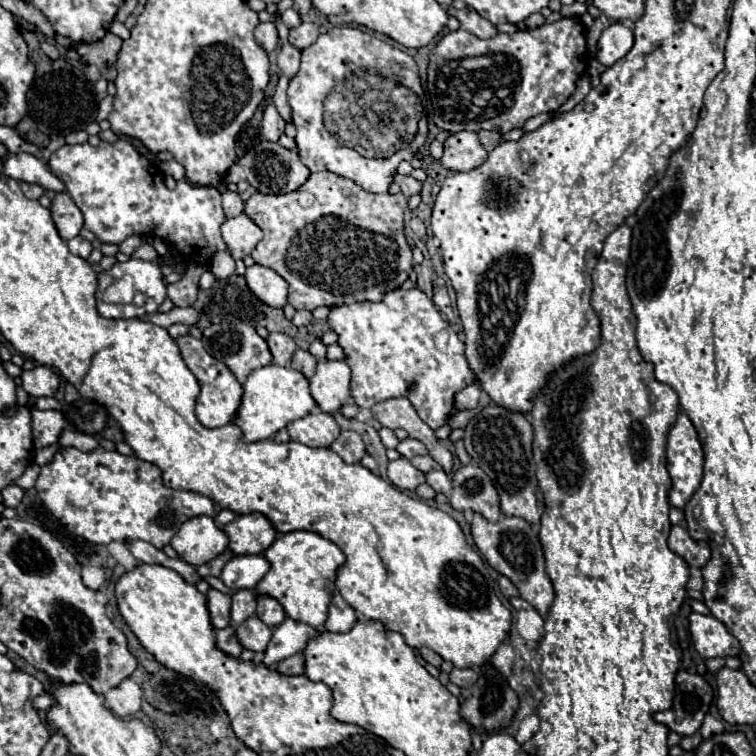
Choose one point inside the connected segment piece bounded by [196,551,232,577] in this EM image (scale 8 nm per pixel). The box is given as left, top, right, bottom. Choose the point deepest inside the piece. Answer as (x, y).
(212, 569)

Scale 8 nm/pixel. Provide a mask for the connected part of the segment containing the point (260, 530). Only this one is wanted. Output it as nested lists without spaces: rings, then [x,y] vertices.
[[[262,513],[238,515],[232,523],[222,525],[228,535],[228,549],[234,555],[258,555],[272,545],[276,531]]]

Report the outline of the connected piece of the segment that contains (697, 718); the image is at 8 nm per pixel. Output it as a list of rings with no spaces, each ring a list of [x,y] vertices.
[[[688,671],[676,673],[676,689],[672,707],[666,711],[654,713],[654,721],[666,725],[678,735],[694,735],[710,707],[712,689],[700,675]]]

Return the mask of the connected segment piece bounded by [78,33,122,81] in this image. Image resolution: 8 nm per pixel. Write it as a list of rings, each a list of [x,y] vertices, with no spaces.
[[[106,33],[96,43],[80,43],[78,53],[84,57],[86,63],[94,63],[106,81],[114,81],[116,79],[116,59],[118,59],[120,47],[122,47],[122,39],[118,39],[112,33]]]

